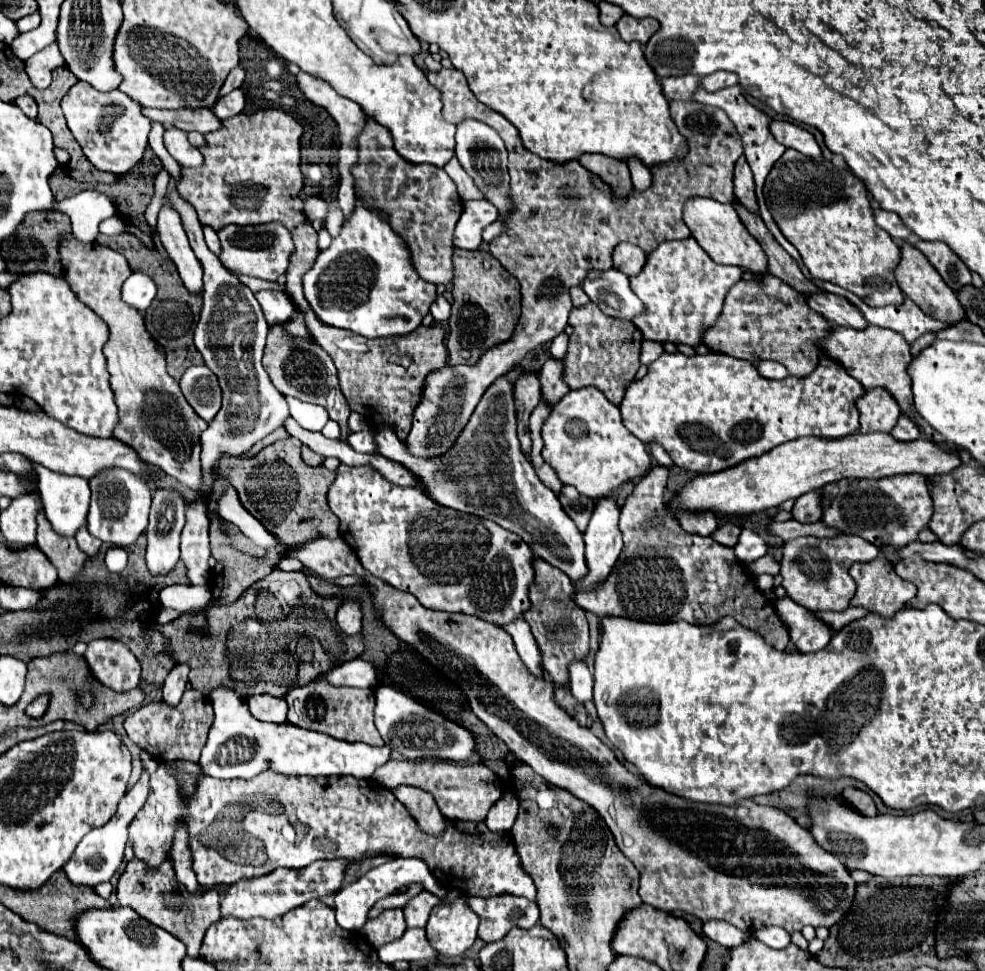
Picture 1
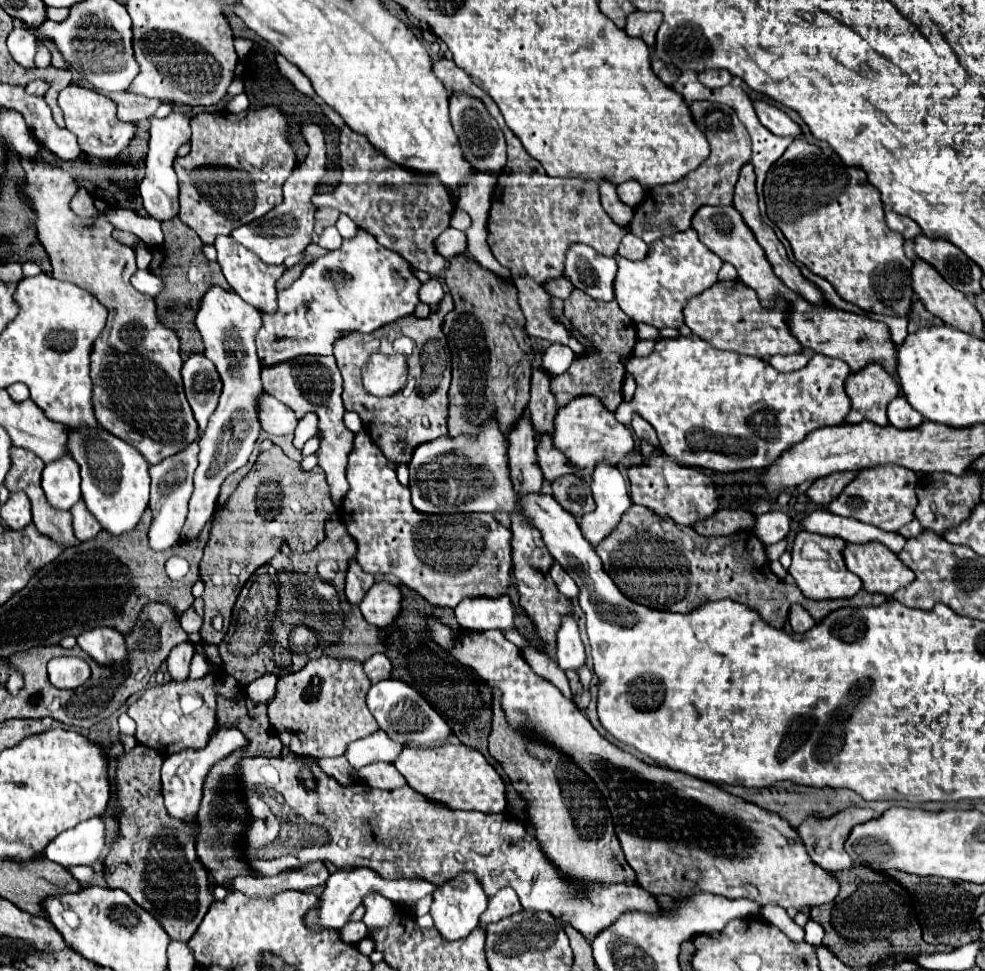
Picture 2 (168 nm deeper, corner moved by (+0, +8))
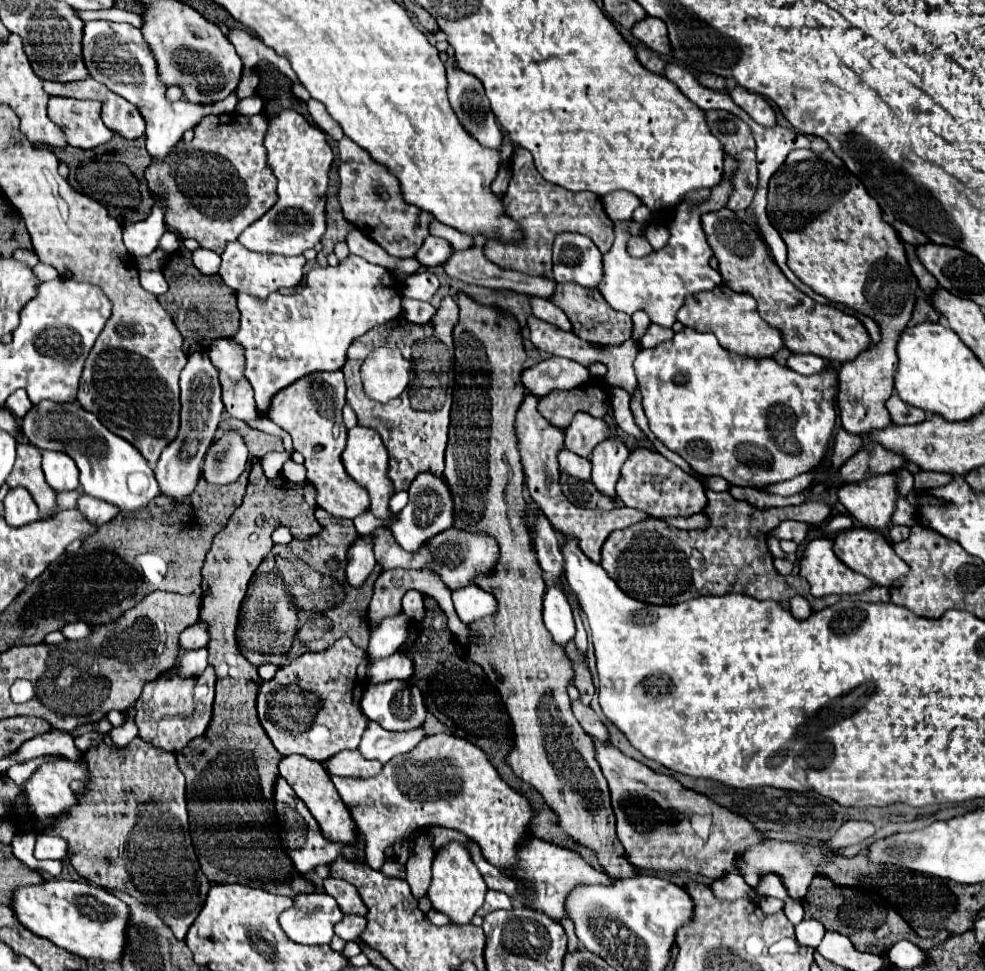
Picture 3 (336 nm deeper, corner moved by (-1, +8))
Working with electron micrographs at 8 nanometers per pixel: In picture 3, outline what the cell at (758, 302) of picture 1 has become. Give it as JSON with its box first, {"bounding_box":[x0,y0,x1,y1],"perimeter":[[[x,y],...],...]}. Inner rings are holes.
{"bounding_box":[677,285,785,359],"perimeter":[[[719,285],[711,291],[701,291],[701,293],[689,295],[685,299],[683,307],[679,309],[677,319],[685,327],[691,327],[699,333],[715,333],[715,337],[719,339],[723,349],[733,351],[741,357],[755,357],[755,359],[773,357],[779,349],[785,347],[785,343],[781,339],[781,331],[773,329],[759,317],[755,299],[749,297],[747,293],[743,293],[743,295],[733,293],[733,289],[729,289],[727,285]]]}

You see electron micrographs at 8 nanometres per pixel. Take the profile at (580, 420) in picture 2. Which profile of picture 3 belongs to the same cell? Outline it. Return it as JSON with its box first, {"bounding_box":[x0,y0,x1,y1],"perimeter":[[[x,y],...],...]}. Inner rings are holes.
{"bounding_box":[565,413,613,457],"perimeter":[[[575,413],[569,429],[565,429],[565,449],[581,457],[591,457],[591,451],[613,433],[603,419],[589,417],[589,413]]]}

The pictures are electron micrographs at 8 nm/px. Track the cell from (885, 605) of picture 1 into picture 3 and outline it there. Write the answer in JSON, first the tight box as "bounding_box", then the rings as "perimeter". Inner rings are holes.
{"bounding_box":[835,529,909,587],"perimeter":[[[849,529],[849,531],[841,531],[835,537],[835,555],[855,573],[861,573],[865,577],[869,577],[875,585],[883,585],[883,587],[891,587],[893,581],[905,577],[909,573],[909,565],[905,565],[905,561],[901,561],[901,557],[897,557],[897,553],[893,551],[893,547],[889,545],[889,541],[885,539],[885,535],[881,535],[879,531],[873,529]]]}

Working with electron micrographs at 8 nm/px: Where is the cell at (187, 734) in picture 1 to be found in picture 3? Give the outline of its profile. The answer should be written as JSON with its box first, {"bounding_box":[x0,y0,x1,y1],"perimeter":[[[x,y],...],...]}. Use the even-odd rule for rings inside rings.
{"bounding_box":[135,665,215,753],"perimeter":[[[209,665],[197,679],[195,677],[169,677],[155,679],[143,687],[141,697],[135,703],[137,715],[135,723],[139,727],[139,737],[153,747],[177,753],[185,749],[195,737],[201,737],[213,717],[213,699],[215,699],[215,671]]]}

